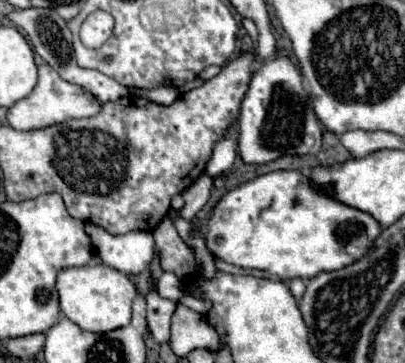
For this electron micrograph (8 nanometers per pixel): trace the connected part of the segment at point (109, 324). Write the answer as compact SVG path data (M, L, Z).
M105 264L61 270L57 276L57 292L61 312L87 332L111 332L127 326L131 320L131 304L137 296L135 284L123 272Z

